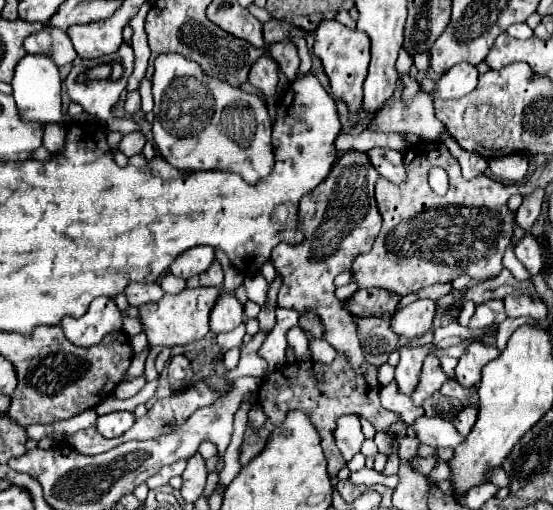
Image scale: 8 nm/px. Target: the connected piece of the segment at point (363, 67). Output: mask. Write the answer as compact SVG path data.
M323 20L315 32L315 42L313 42L313 54L321 60L323 70L329 78L329 86L333 96L343 102L349 110L349 122L355 126L359 122L359 108L363 100L363 80L367 78L367 66L369 66L369 40L365 32L359 30L349 30L337 20Z

